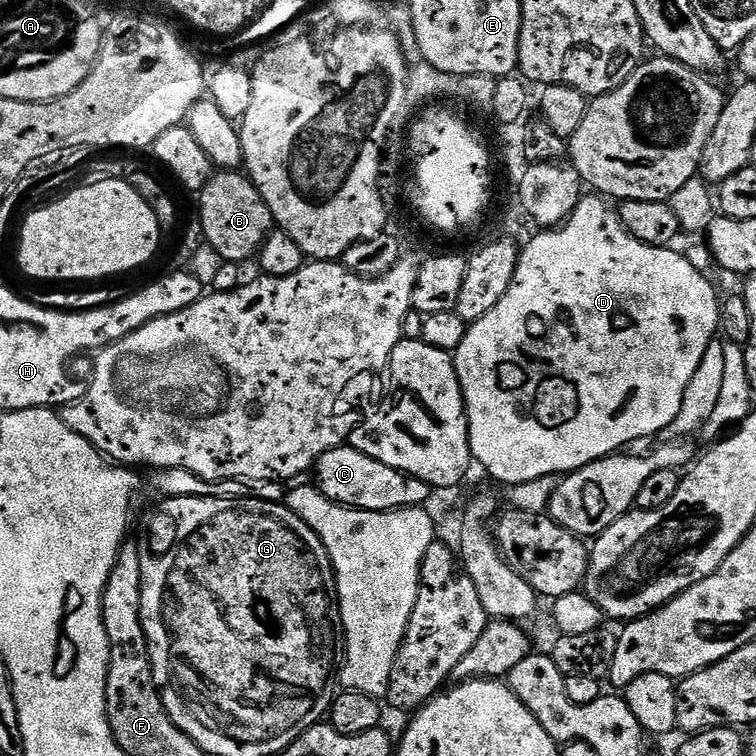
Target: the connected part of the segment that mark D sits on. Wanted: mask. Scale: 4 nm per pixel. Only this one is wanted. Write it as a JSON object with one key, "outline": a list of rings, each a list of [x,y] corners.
{"outline":[[[585,195],[563,224],[551,230],[537,231],[537,236],[520,248],[520,260],[506,294],[502,294],[500,301],[486,315],[469,324],[466,338],[462,338],[456,347],[456,373],[464,395],[464,409],[468,412],[468,441],[472,447],[472,459],[500,484],[529,484],[543,476],[556,478],[561,474],[577,472],[582,466],[603,456],[627,449],[624,447],[635,440],[656,436],[663,428],[664,431],[671,429],[678,410],[682,410],[682,398],[686,394],[686,386],[690,386],[690,378],[694,378],[694,370],[698,370],[710,342],[717,339],[722,300],[716,297],[715,286],[682,253],[675,252],[675,247],[652,248],[634,238],[620,220],[619,211],[611,206],[607,199],[599,195]]]}

